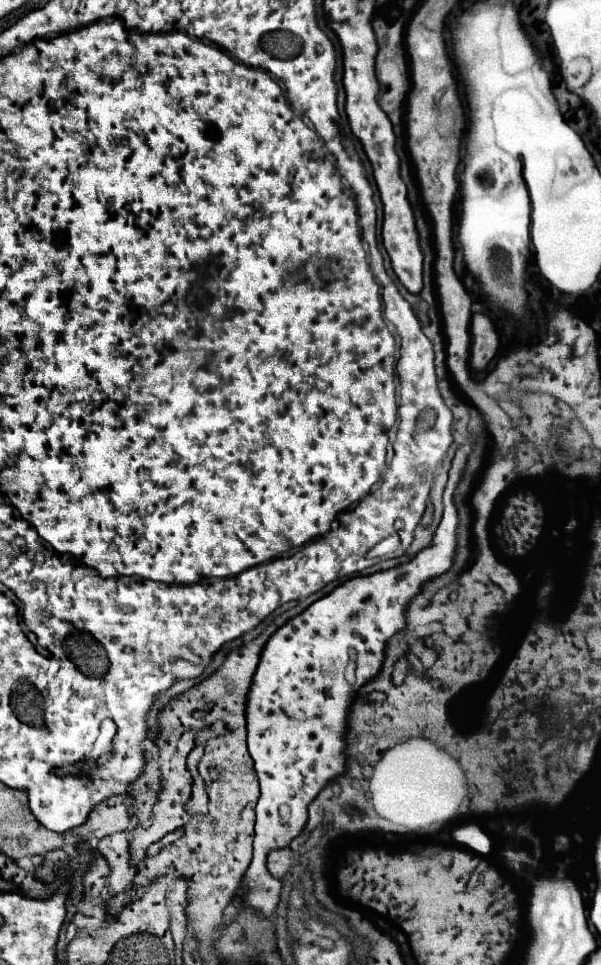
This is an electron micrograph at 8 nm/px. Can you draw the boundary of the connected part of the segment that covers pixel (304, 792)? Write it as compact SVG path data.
M472 435L454 455L442 497L444 515L430 547L416 553L416 557L404 565L348 579L330 595L314 601L304 613L290 619L266 643L246 709L248 751L260 781L254 859L244 873L244 889L238 891L240 899L232 899L224 909L224 927L244 909L254 909L260 917L274 913L282 884L266 869L266 855L272 849L286 847L302 831L308 821L310 801L330 779L346 773L344 733L348 731L348 713L358 691L382 669L388 639L406 629L408 603L422 593L426 581L444 575L454 565L458 545L454 491L474 443L476 437Z

